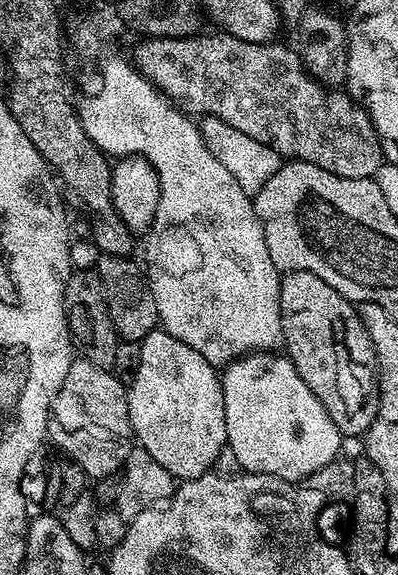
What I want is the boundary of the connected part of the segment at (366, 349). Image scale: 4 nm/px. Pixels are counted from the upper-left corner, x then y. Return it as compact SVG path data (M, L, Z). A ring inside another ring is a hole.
M291 271L281 277L279 313L284 354L289 356L299 377L303 377L307 389L311 389L311 393L315 393L315 397L323 401L323 409L327 409L331 421L335 421L342 436L364 436L377 416L381 388L377 354L371 337L367 337L367 329L363 329L358 308L343 298L338 291L331 289L331 285L323 281L323 277L306 271Z

